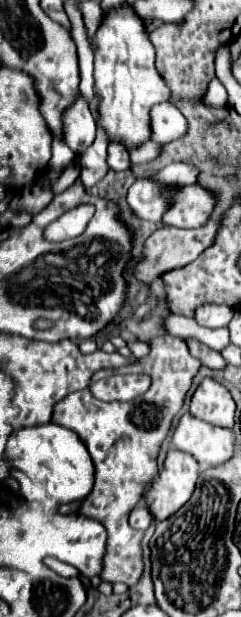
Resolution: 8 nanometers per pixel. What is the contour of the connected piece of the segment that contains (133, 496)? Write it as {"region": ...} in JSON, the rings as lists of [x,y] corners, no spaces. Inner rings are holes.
{"region":[[[157,337],[151,341],[151,353],[135,365],[121,369],[101,369],[93,375],[93,381],[115,373],[147,373],[153,383],[149,391],[129,403],[105,403],[93,397],[89,389],[81,393],[69,393],[65,401],[59,401],[53,409],[53,423],[73,429],[87,445],[95,465],[95,487],[85,497],[81,515],[97,519],[107,529],[107,557],[101,573],[103,581],[135,585],[143,571],[141,561],[141,537],[143,533],[129,527],[129,511],[137,505],[147,483],[157,475],[157,455],[163,439],[169,433],[173,417],[179,413],[185,393],[191,387],[191,379],[199,371],[201,363],[189,353],[187,343],[179,337]]]}

